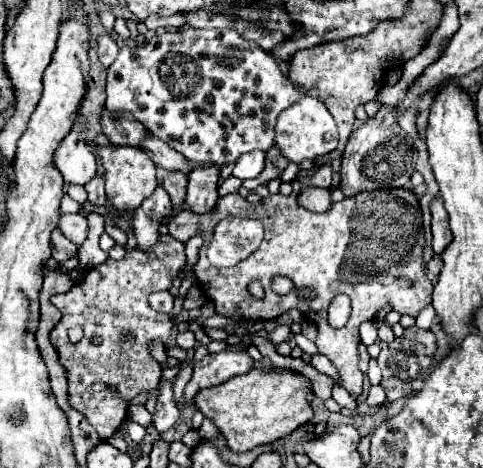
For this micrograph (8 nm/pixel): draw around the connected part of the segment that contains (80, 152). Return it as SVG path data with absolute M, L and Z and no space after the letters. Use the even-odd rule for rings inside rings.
M74 121L72 131L56 149L54 165L64 175L64 183L86 185L96 175L96 155L92 145L86 141L86 123Z

